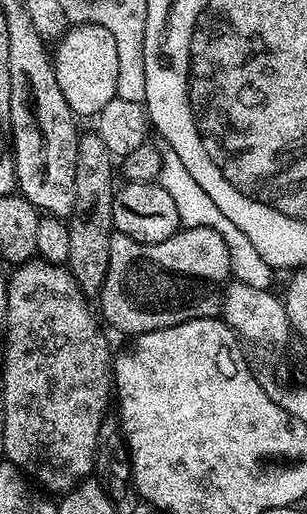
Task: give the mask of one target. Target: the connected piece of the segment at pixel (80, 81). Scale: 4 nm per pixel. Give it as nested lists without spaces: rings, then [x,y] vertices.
[[[79,25],[70,27],[56,46],[54,72],[67,106],[76,117],[97,116],[105,104],[117,96],[118,55],[113,36],[106,29]]]

